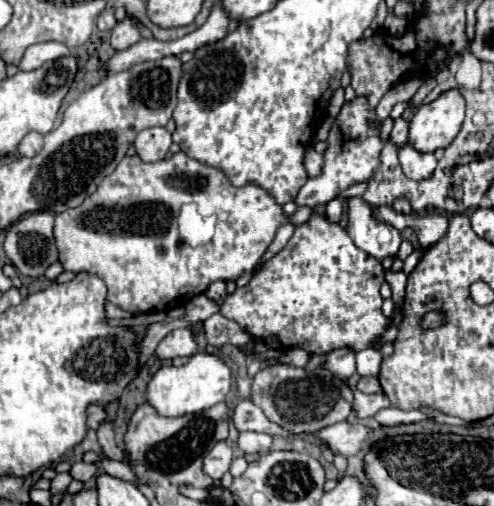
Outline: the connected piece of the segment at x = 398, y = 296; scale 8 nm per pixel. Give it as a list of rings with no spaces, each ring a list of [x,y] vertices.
[[[386,272],[386,282],[392,288],[392,300],[396,308],[402,308],[404,304],[404,288],[406,288],[406,274],[404,272]]]

